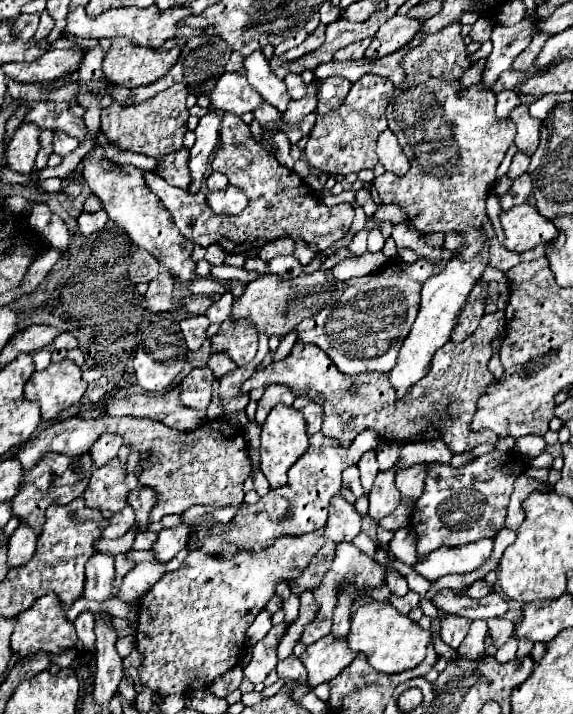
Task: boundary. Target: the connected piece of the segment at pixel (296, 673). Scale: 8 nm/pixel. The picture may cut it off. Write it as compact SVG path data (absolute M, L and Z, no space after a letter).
M290 654L286 660L282 660L282 662L278 662L278 676L282 678L282 680L288 680L288 678L292 678L292 680L296 680L298 684L306 684L306 670L304 670L304 664L300 662L300 658L298 656L294 656L294 654Z

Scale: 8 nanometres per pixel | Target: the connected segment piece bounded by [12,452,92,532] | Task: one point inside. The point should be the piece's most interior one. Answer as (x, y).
(55, 479)

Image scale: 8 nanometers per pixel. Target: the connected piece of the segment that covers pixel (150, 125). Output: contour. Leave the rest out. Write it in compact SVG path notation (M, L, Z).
M184 84L170 86L168 90L132 104L132 106L120 106L116 100L102 110L102 132L110 140L110 144L132 150L138 154L146 154L152 158L160 158L164 154L176 152L182 148L182 138L186 134L186 120L188 120L188 108L186 108L186 96L188 90Z

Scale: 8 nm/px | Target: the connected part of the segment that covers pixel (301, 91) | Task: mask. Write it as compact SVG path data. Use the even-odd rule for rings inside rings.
M286 74L286 78L284 78L284 82L286 82L286 86L288 86L288 94L290 94L290 98L294 98L294 100L298 100L298 98L304 98L306 96L306 84L304 84L304 80L300 78L300 74Z

